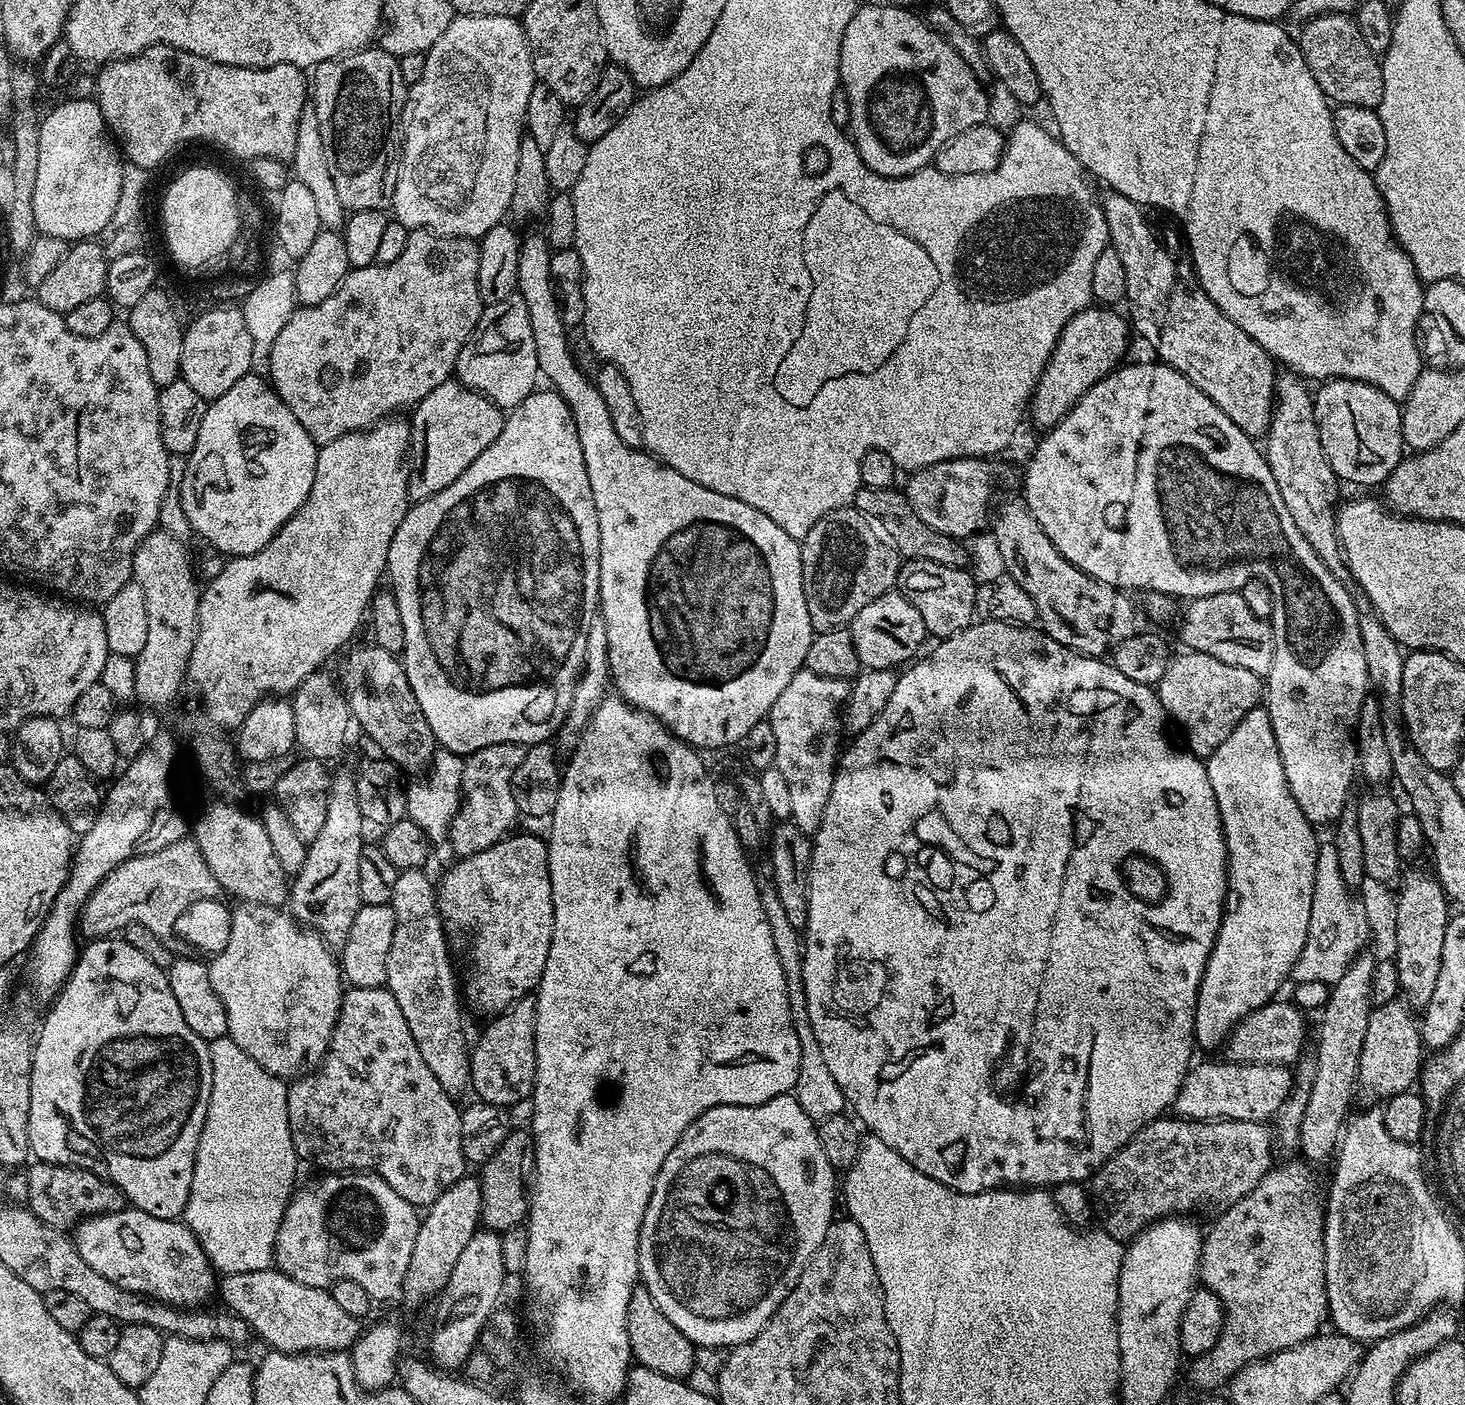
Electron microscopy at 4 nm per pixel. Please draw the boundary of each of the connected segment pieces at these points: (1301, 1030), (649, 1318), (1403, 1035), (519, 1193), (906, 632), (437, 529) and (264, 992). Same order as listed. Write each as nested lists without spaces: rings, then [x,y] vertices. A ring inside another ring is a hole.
[[[1277,998],[1270,1004],[1254,1010],[1248,1016],[1239,1020],[1228,1035],[1226,1049],[1228,1048],[1227,1059],[1233,1064],[1283,1064],[1292,1066],[1301,1059],[1300,1051],[1304,1048],[1304,1039],[1308,1036],[1308,1024],[1304,1021],[1305,1013],[1295,1003],[1287,1004],[1283,998]]]
[[[643,1286],[633,1287],[628,1303],[628,1313],[626,1314],[626,1330],[630,1338],[630,1350],[632,1359],[641,1368],[649,1368],[658,1374],[666,1374],[666,1378],[687,1381],[688,1375],[693,1374],[696,1367],[697,1349],[686,1338],[682,1330],[650,1298],[650,1290]]]
[[[1393,1002],[1373,1007],[1366,1022],[1366,1038],[1360,1055],[1359,1091],[1368,1096],[1391,1098],[1417,1083],[1426,1049],[1420,1039],[1420,1020],[1407,1003]]]
[[[513,1130],[506,1142],[502,1142],[494,1158],[487,1160],[479,1169],[478,1179],[482,1190],[480,1218],[485,1229],[502,1233],[511,1228],[521,1227],[527,1221],[535,1157],[531,1131]]]
[[[893,590],[874,598],[870,606],[862,606],[862,610],[858,610],[858,614],[852,619],[850,631],[854,650],[865,669],[890,668],[896,670],[915,661],[921,655],[920,647],[923,646],[928,636],[926,626],[922,622],[922,614],[914,610],[914,606],[899,590]]]
[[[554,390],[533,391],[516,408],[505,415],[502,434],[446,486],[425,500],[417,500],[402,518],[394,538],[390,542],[390,554],[386,569],[387,579],[392,579],[390,592],[396,597],[401,615],[405,644],[402,651],[404,673],[418,698],[418,706],[441,749],[458,757],[469,756],[495,744],[522,744],[531,746],[551,741],[552,735],[563,725],[570,710],[572,695],[586,654],[586,634],[590,622],[598,614],[600,602],[600,535],[598,534],[598,510],[594,506],[594,494],[590,490],[590,474],[582,458],[582,442],[578,442],[578,430],[570,414],[568,404]]]
[[[243,902],[231,911],[229,942],[208,964],[210,982],[226,1010],[228,1035],[270,1074],[295,1077],[309,1066],[319,1064],[328,1053],[328,1043],[340,1013],[340,1000],[346,991],[342,969],[333,949],[322,937],[311,928],[297,924],[287,911]]]

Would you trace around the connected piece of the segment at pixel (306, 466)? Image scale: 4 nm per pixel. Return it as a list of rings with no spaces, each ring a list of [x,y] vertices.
[[[249,374],[238,378],[238,382],[234,382],[234,386],[230,386],[230,390],[226,390],[226,394],[222,394],[217,400],[211,401],[203,409],[196,434],[196,444],[183,461],[183,464],[185,463],[184,473],[180,476],[180,512],[184,515],[185,522],[202,539],[208,540],[207,547],[209,549],[228,558],[249,556],[262,550],[262,546],[266,546],[270,542],[270,538],[274,538],[274,534],[278,534],[278,530],[292,517],[294,510],[298,510],[298,506],[306,500],[306,494],[310,494],[310,486],[314,484],[314,466],[316,465],[318,446],[310,438],[310,434],[306,434],[306,430],[302,430],[302,422],[298,422],[298,418],[294,418],[294,414],[290,414],[290,410],[277,396],[276,389],[263,375],[260,376]]]

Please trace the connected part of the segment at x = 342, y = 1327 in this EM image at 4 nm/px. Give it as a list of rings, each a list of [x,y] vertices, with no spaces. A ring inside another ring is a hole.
[[[275,1267],[266,1270],[250,1270],[249,1272],[229,1272],[218,1280],[218,1300],[227,1311],[248,1323],[249,1329],[256,1332],[269,1345],[269,1349],[277,1352],[343,1352],[351,1349],[360,1337],[361,1321],[342,1311],[342,1306],[334,1303],[331,1291],[302,1286],[302,1282],[294,1282],[286,1273]]]

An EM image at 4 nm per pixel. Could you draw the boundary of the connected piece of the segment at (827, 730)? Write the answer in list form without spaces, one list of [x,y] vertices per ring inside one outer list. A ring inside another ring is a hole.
[[[801,670],[790,678],[786,690],[778,694],[778,702],[774,702],[766,717],[770,726],[774,726],[778,745],[774,767],[782,770],[782,778],[786,778],[786,787],[790,789],[790,823],[810,838],[815,837],[826,802],[830,802],[830,790],[842,752],[842,709],[849,695],[849,681],[822,678]]]

